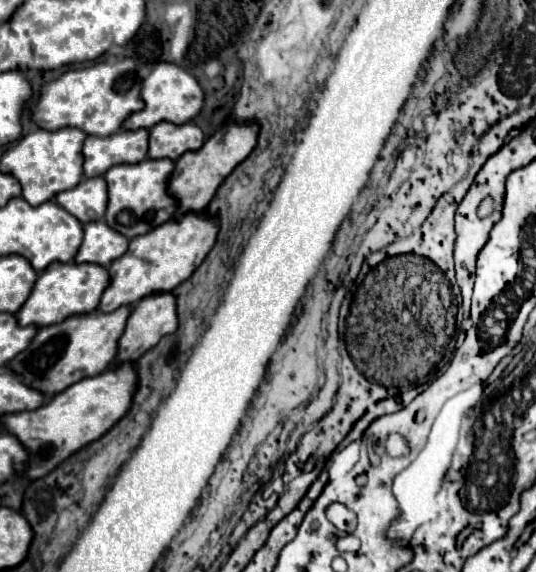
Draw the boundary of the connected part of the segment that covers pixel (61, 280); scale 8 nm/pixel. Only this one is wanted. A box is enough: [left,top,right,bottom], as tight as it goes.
[17,263,109,327]

